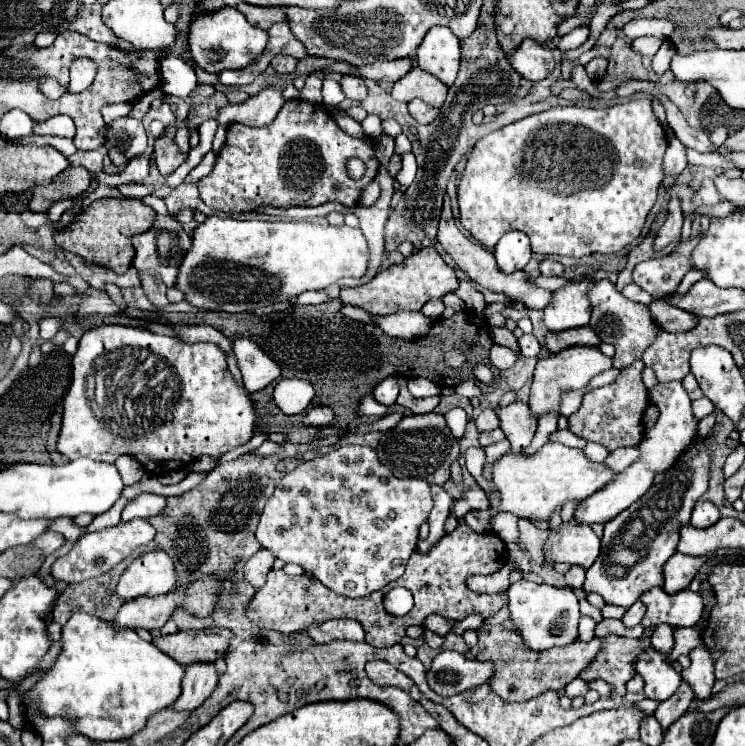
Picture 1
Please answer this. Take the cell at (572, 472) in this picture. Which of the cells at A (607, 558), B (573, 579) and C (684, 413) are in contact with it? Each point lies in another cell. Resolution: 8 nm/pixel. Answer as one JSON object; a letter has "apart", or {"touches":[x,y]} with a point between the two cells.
{"A":"apart","B":"apart","C":{"touches":[601,489]}}

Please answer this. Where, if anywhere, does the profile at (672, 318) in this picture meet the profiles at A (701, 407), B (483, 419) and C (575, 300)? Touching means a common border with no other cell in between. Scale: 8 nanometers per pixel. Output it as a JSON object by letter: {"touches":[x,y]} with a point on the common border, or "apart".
{"A":"apart","B":"apart","C":"apart"}

